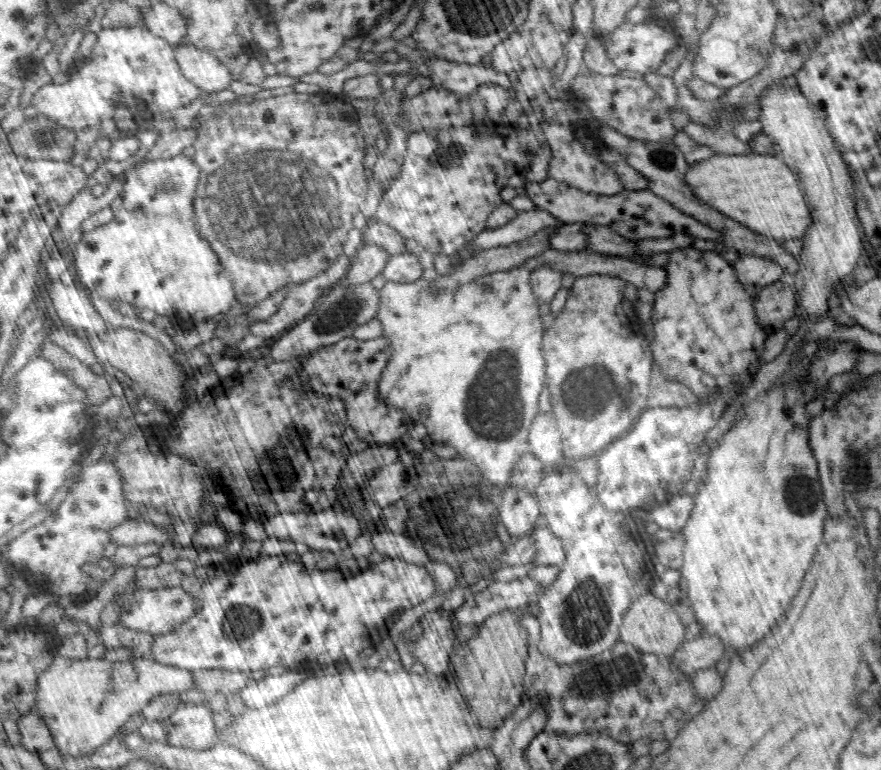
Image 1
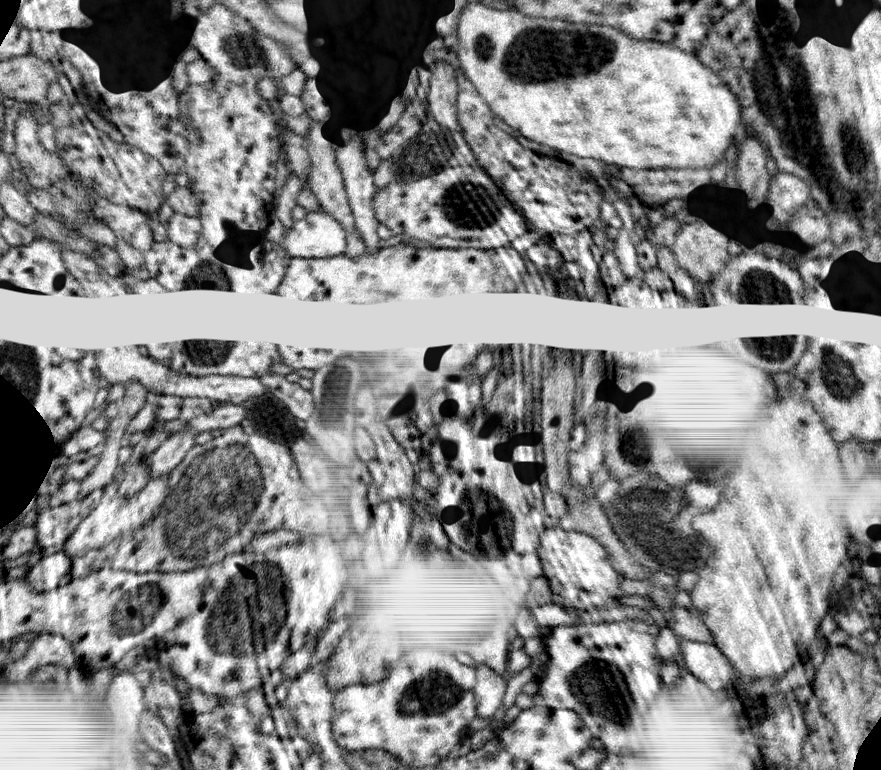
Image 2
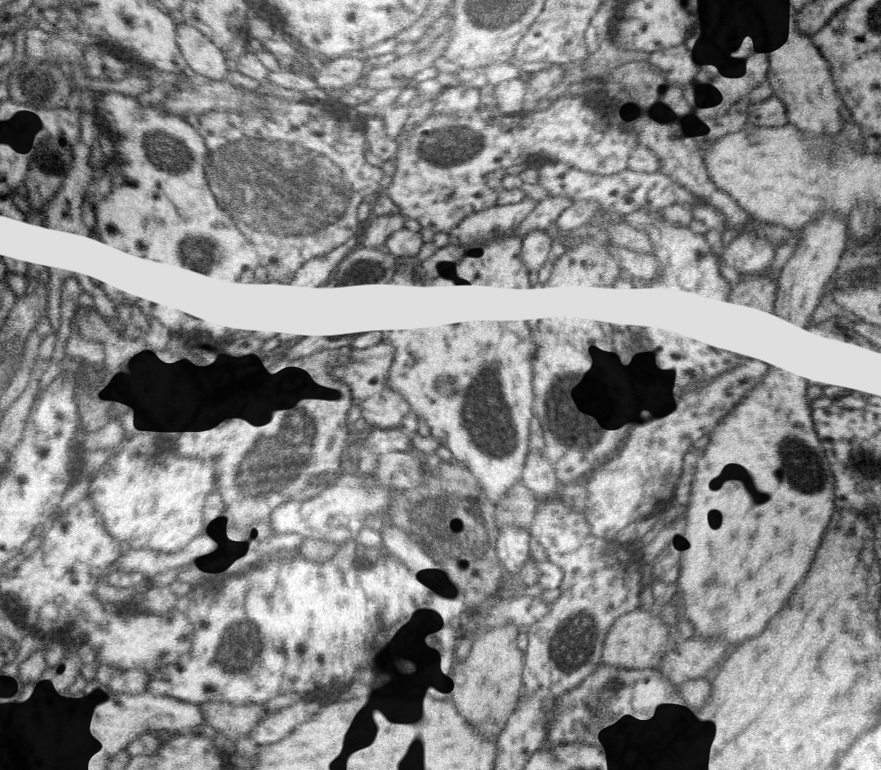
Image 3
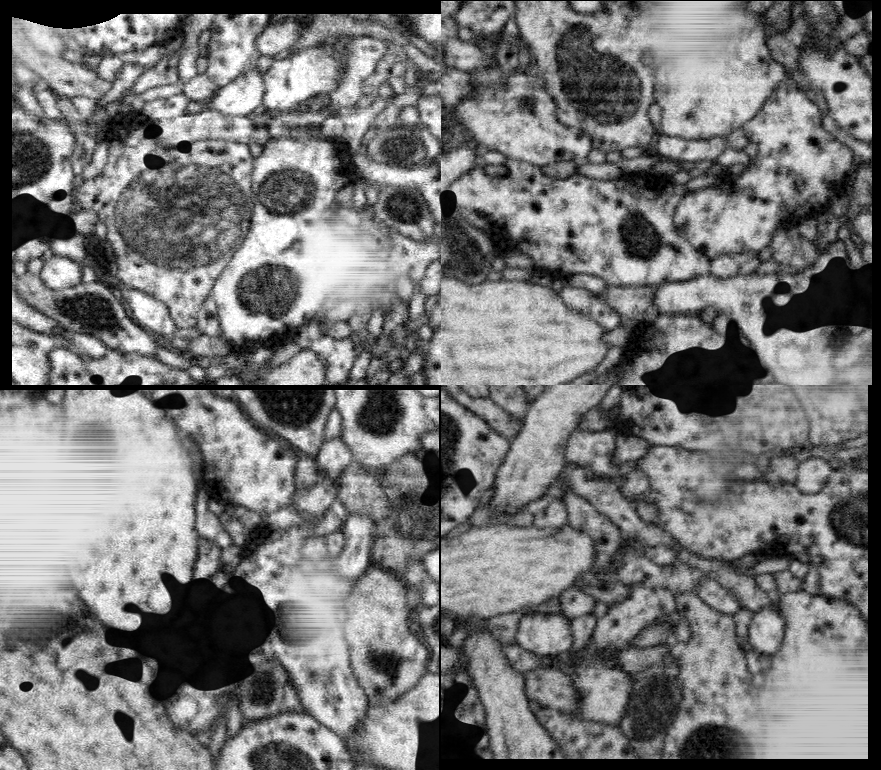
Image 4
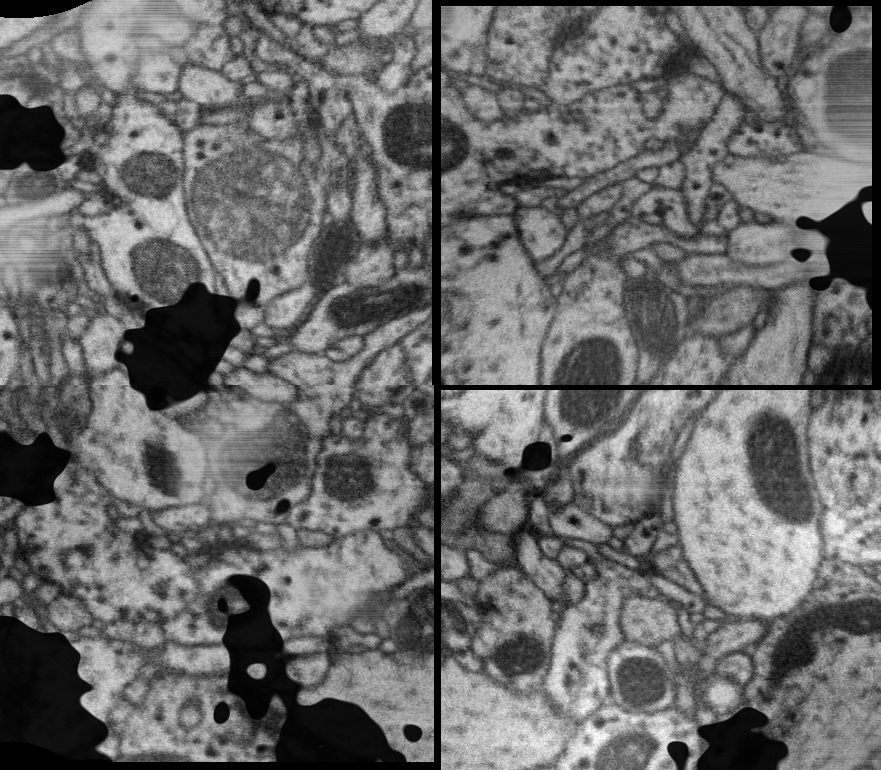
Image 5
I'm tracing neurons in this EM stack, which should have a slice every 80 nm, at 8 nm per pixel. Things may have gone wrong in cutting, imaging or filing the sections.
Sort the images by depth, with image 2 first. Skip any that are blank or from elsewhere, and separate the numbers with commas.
2, 5, 4, 3, 1

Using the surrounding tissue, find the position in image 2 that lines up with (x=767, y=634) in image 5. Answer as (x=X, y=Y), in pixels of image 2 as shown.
(x=767, y=145)

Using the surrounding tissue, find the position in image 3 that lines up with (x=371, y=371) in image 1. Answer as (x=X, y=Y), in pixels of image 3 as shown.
(x=372, y=371)

